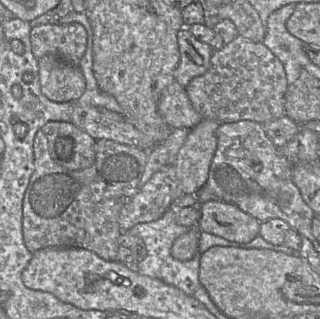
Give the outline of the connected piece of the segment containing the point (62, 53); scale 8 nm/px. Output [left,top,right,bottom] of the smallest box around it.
[30,22,87,66]

